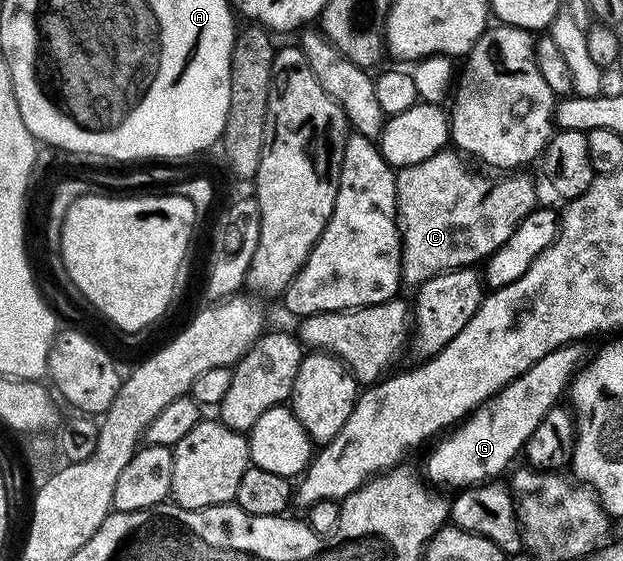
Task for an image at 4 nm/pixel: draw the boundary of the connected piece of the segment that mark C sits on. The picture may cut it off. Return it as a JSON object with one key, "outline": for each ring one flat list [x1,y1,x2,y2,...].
{"outline":[[445,149,434,153,434,157,426,161,418,161,418,165,396,171,396,210,402,245,400,278,405,284,419,285,443,271,457,271,459,267,483,264,538,206,536,187,531,177,524,175,528,173,508,173,500,177,497,183,488,184,486,180,471,175,464,168,464,162,463,154]]}

